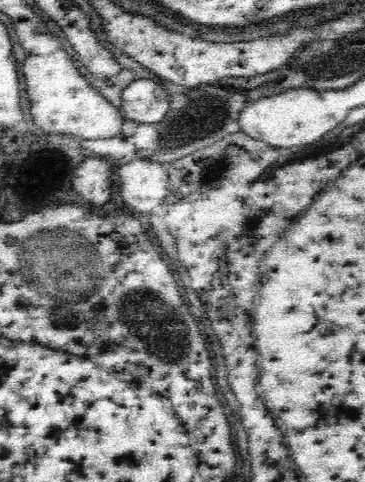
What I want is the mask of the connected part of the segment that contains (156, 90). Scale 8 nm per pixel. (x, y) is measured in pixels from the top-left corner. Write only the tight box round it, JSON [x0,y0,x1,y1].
[121,80,170,124]

